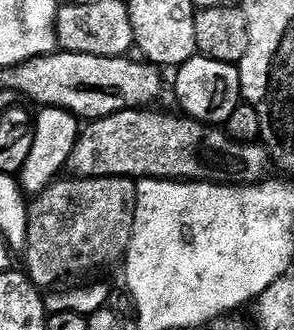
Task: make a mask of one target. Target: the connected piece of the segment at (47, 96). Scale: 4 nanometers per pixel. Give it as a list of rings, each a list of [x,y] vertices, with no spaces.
[[[79,56],[76,64],[48,67],[44,71],[44,103],[76,116],[80,121],[95,121],[107,115],[148,109],[164,91],[161,68],[147,62],[135,63],[132,57]]]

